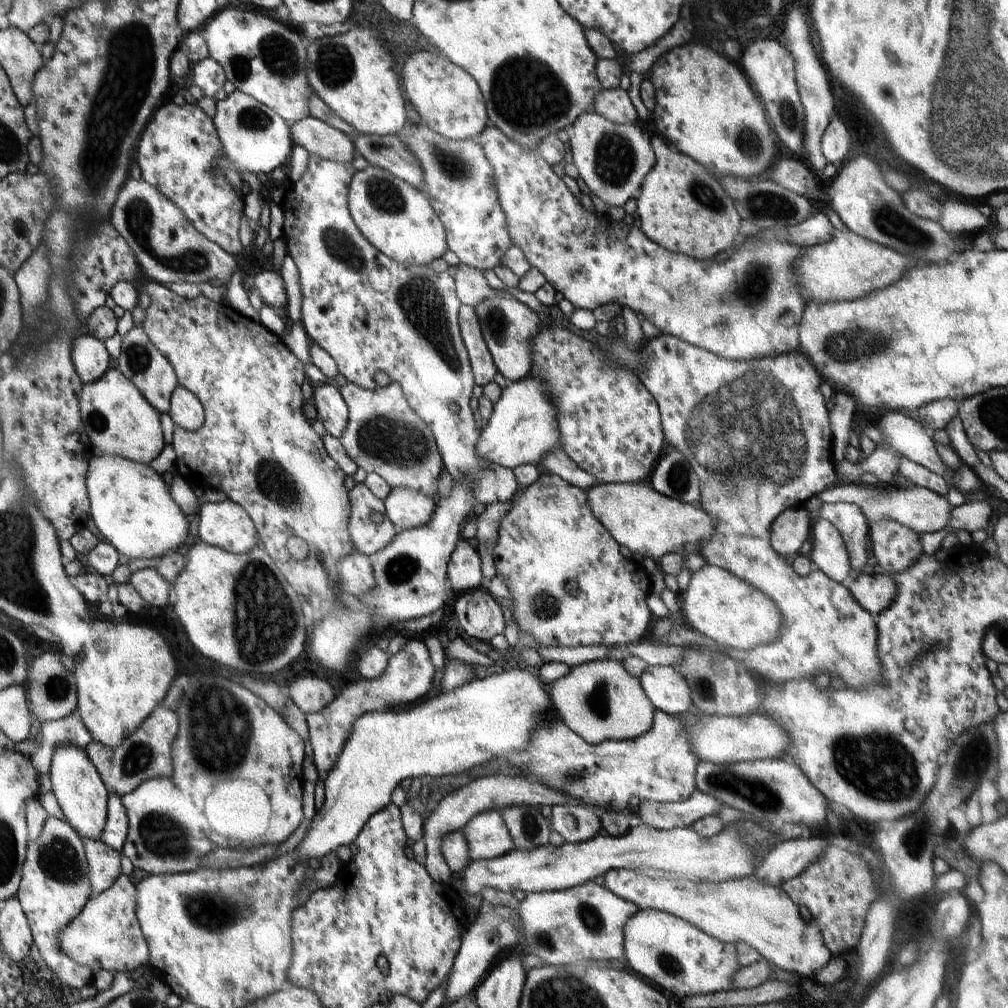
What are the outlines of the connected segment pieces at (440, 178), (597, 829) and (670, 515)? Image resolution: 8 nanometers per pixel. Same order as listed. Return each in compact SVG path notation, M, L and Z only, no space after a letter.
M406 125L408 134L396 135L400 142L407 147L423 170L425 185L422 192L426 195L430 206L434 209L436 216L440 219L447 234L447 248L459 259L461 264L483 270L492 270L501 264L503 254L513 244L507 227L507 220L495 187L493 168L490 161L485 157L484 149L477 139L466 139L454 141L446 138L426 125Z
M556 805L552 807L551 828L566 843L583 843L602 832L598 813L586 805Z
M645 481L600 483L585 493L592 514L619 545L656 562L668 553L684 555L687 544L704 544L715 534L713 518L700 504L668 498Z

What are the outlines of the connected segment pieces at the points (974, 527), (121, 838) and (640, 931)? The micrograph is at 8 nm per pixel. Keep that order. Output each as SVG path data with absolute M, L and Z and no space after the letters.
M966 500L964 504L952 507L948 526L962 528L970 534L984 531L989 521L992 521L993 509L986 501Z
M109 794L107 798L107 821L101 840L114 850L122 851L129 829L129 820L121 797Z
M639 910L628 919L623 933L625 957L634 974L668 990L677 1000L730 991L734 975L741 969L734 943L722 942L683 918L661 910Z

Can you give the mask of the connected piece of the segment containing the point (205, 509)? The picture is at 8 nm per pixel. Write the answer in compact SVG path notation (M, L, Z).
M234 501L202 503L199 508L198 534L201 540L235 555L249 553L258 539L252 519Z

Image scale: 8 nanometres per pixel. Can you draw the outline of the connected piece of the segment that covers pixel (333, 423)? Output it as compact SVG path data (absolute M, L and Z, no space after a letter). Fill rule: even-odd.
M325 383L314 390L311 402L316 407L320 422L327 433L341 439L347 427L349 410L340 391Z

